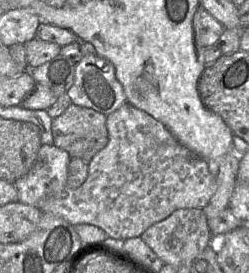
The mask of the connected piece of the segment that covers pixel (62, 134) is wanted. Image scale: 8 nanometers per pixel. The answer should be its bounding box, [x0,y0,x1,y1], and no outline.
[51,104,108,164]

